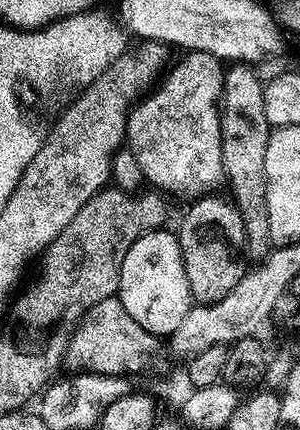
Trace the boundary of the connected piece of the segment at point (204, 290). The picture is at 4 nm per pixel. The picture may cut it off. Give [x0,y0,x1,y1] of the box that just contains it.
[178,192,248,304]

